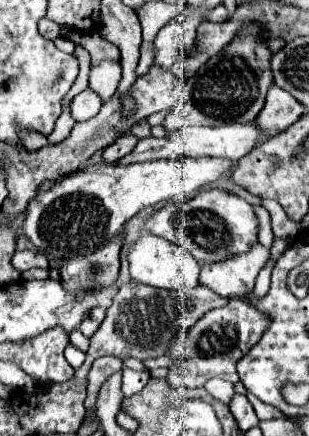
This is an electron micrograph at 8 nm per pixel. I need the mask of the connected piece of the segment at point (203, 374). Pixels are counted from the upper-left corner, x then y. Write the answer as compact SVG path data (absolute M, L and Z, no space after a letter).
M231 299L225 307L205 313L193 327L179 333L167 351L167 355L175 359L167 375L169 387L195 389L203 387L211 377L221 377L237 383L237 361L263 337L263 333L269 329L269 323L271 321L265 313L243 299Z

